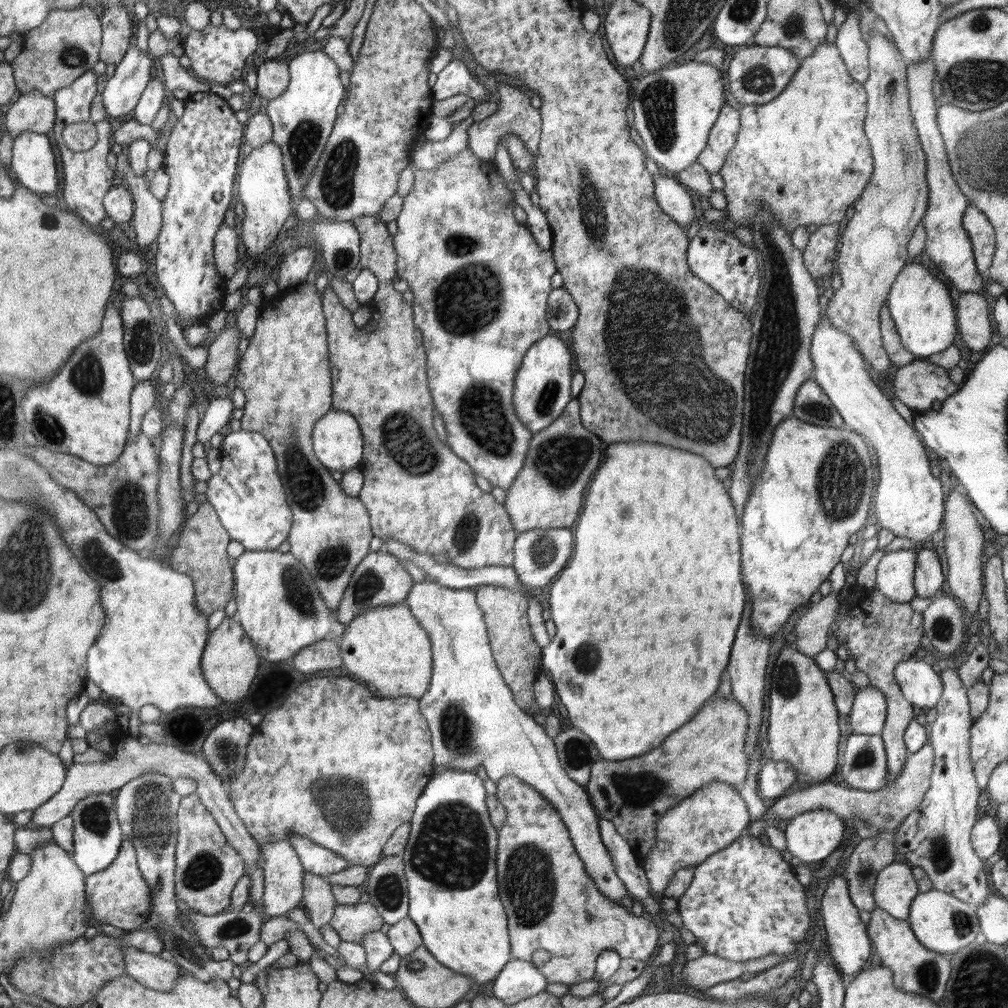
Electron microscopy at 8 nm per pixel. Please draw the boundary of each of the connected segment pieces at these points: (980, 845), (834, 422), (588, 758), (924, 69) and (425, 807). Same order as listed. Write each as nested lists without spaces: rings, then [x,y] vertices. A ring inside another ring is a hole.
[[[982,814],[973,826],[970,842],[974,853],[983,860],[996,854],[1000,848],[1003,835],[998,831],[999,825],[997,818]]]
[[[812,378],[800,385],[795,396],[793,415],[813,426],[844,427],[843,418],[836,407]]]
[[[577,728],[564,730],[553,738],[562,768],[569,778],[585,787],[590,779],[592,765],[603,758],[587,734]]]
[[[931,54],[930,57],[919,63],[907,65],[909,107],[926,157],[926,180],[929,188],[928,206],[925,218],[921,220],[926,228],[924,260],[937,271],[938,275],[945,280],[951,280],[953,288],[957,288],[961,293],[970,292],[983,295],[982,277],[975,265],[973,246],[962,222],[969,200],[964,196],[951,173],[948,153],[936,120],[936,104],[932,93],[932,82],[935,79],[937,79],[935,64]]]
[[[452,770],[432,777],[416,802],[410,820],[409,840],[401,855],[409,896],[407,916],[418,927],[423,946],[438,962],[479,984],[494,980],[511,959],[506,914],[498,898],[496,882],[498,832],[494,830],[486,810],[486,796],[484,781],[474,771]]]

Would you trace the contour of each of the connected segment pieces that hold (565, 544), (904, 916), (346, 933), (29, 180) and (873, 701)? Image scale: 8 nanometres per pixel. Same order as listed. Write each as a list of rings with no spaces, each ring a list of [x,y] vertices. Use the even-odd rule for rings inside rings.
[[[538,528],[520,532],[513,546],[512,569],[527,588],[541,589],[565,568],[574,550],[574,535],[568,528]]]
[[[896,862],[885,866],[878,873],[873,892],[876,907],[902,921],[908,921],[911,902],[919,893],[911,867]]]
[[[337,904],[329,923],[341,940],[362,944],[367,932],[376,932],[383,925],[383,919],[373,904]]]
[[[27,130],[14,137],[11,166],[28,190],[45,196],[58,190],[56,162],[47,135]]]
[[[869,684],[855,693],[849,722],[856,734],[880,735],[886,713],[887,702],[882,691]]]

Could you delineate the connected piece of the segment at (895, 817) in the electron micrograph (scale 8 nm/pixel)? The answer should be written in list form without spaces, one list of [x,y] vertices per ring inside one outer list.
[[[926,743],[918,752],[909,753],[902,773],[894,780],[890,780],[890,785],[886,784],[878,791],[862,791],[851,788],[845,784],[816,784],[810,786],[808,790],[784,796],[780,800],[769,802],[768,812],[764,819],[770,823],[778,825],[780,821],[792,820],[794,817],[812,810],[828,810],[836,814],[838,818],[844,820],[859,818],[864,821],[875,832],[894,832],[910,815],[920,803],[922,798],[928,793],[930,787],[930,775],[934,766],[934,749],[930,743]]]

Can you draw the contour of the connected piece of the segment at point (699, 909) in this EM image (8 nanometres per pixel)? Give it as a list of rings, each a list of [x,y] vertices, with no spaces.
[[[747,831],[727,848],[710,855],[704,862],[701,862],[695,867],[692,882],[686,889],[686,892],[679,898],[678,904],[677,911],[682,917],[684,928],[687,928],[694,934],[696,944],[701,946],[706,953],[730,959],[732,962],[746,962],[768,955],[778,955],[783,959],[785,954],[794,952],[795,948],[798,948],[806,940],[808,928],[810,928],[811,923],[810,913],[806,905],[806,887],[796,878],[794,866],[782,859],[780,851],[774,849],[772,846],[764,846],[758,838],[750,837]]]

